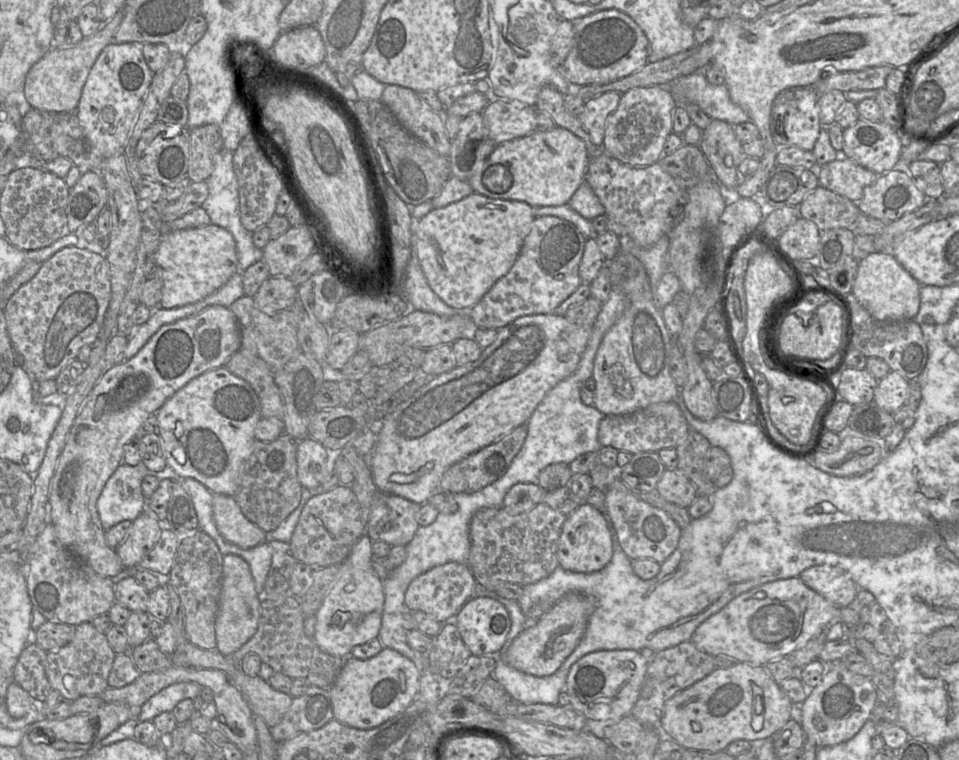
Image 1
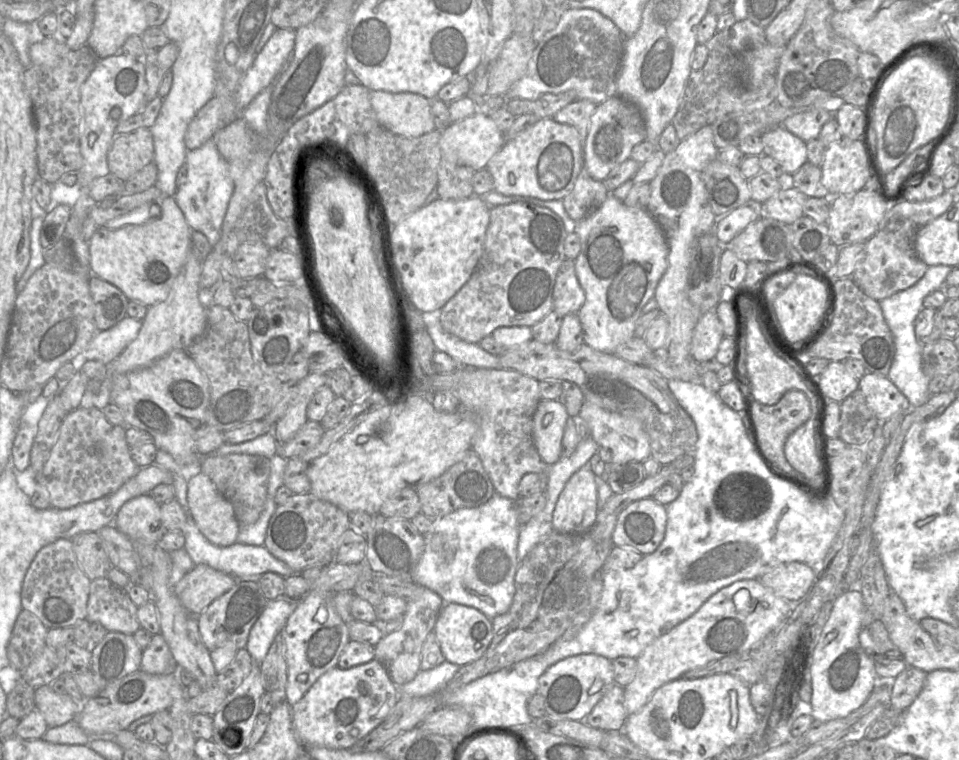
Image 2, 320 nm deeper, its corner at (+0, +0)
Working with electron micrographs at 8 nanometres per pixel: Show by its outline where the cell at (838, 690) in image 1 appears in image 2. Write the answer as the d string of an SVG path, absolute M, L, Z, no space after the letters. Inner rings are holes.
M861 592L842 593L834 602L830 616L814 643L809 666L812 696L809 702L814 720L830 721L843 718L858 709L878 683L872 660L859 643L862 613L865 609Z

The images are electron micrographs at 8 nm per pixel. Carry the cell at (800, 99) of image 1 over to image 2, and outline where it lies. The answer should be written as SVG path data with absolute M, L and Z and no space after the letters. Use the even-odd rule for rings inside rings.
M783 125L767 130L761 135L763 154L775 159L786 174L793 175L807 160L807 146L798 136Z

